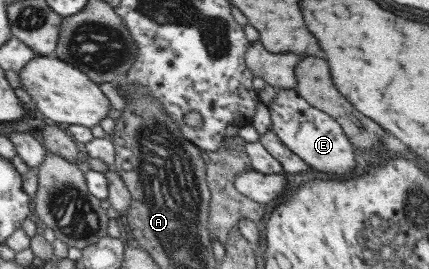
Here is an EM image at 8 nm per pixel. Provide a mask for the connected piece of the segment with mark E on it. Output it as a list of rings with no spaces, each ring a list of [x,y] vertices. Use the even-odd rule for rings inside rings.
[[[274,88],[275,95],[267,105],[270,130],[306,165],[325,174],[346,174],[355,168],[353,146],[341,126],[325,112],[310,106],[295,89]]]

